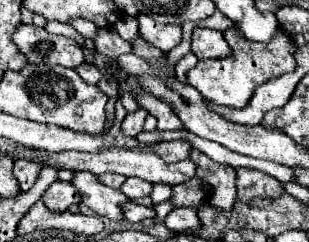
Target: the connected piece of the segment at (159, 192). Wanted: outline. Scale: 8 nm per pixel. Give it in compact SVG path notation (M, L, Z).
M153 186L153 192L151 192L151 200L153 200L153 204L161 204L161 202L167 202L171 198L171 186Z

